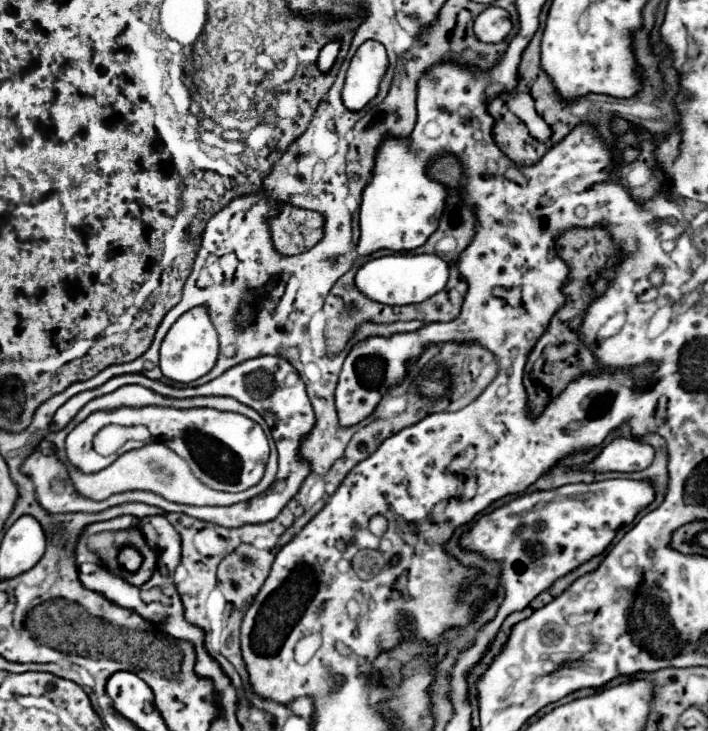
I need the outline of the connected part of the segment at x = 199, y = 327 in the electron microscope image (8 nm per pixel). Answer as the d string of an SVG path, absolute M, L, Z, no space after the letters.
M198 305L192 307L188 313L180 315L180 319L170 327L162 345L160 345L160 371L166 379L176 383L192 383L206 375L218 357L218 333L208 317L208 311Z

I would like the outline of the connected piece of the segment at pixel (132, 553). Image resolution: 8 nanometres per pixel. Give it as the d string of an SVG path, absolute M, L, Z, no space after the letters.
M126 545L124 549L120 549L118 553L118 563L120 567L124 567L130 573L136 573L136 569L140 569L140 561L144 561L140 557L140 553L136 553L136 549L132 549L130 545Z

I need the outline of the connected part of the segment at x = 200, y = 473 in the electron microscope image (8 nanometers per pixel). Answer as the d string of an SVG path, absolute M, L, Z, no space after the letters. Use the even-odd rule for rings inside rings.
M120 407L120 409L114 409L114 411L96 411L96 413L92 413L90 417L86 417L80 425L76 425L70 433L68 433L68 437L66 437L66 455L68 455L68 461L78 469L78 471L82 471L82 473L98 473L100 469L104 469L104 467L108 467L116 457L120 457L122 453L126 453L126 451L130 451L130 449L138 449L140 445L144 445L144 443L140 443L140 441L128 441L126 445L122 445L114 455L110 455L110 457L100 457L94 449L92 449L92 439L94 439L94 435L102 429L102 427L106 427L106 425L110 425L110 423L120 423L120 425L146 425L148 429L150 429L150 433L152 433L152 437L156 437L158 439L158 435L162 435L162 439L164 441L168 441L168 445L170 445L170 449L174 449L188 465L190 465L190 469L192 469L192 473L204 483L204 485L208 485L208 487L212 487L212 489L216 489L216 491L244 491L244 489L248 489L248 487L252 487L252 485L256 485L260 479L262 479L262 475L264 475L264 469L266 469L266 463L268 463L268 457L270 457L270 447L268 447L268 439L266 439L266 435L264 435L264 431L262 431L262 427L256 423L256 421L252 421L252 419L248 419L246 415L240 415L240 413L222 413L222 411L216 411L216 409L170 409L170 407L140 407L140 409L132 409L132 407ZM170 429L186 429L182 435L178 435L176 439L170 439Z

